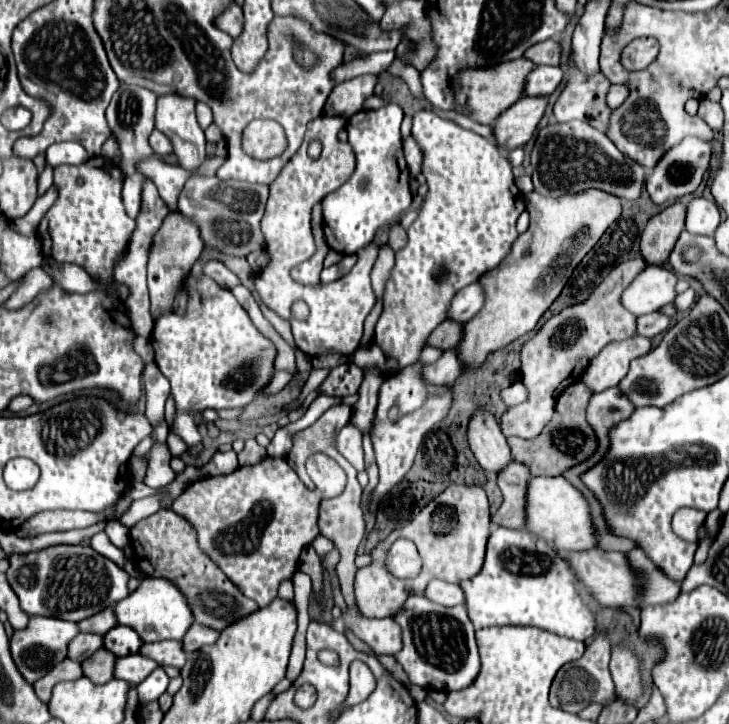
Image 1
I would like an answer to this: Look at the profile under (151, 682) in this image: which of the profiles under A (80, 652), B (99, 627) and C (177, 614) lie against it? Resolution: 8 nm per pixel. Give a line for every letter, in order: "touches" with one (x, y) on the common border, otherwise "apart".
A: apart
B: apart
C: apart

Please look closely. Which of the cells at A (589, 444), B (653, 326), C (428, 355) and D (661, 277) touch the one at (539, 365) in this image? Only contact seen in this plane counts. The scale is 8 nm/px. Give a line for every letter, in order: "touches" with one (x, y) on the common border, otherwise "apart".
A: touches (527, 438)
B: touches (635, 325)
C: apart
D: touches (624, 289)

